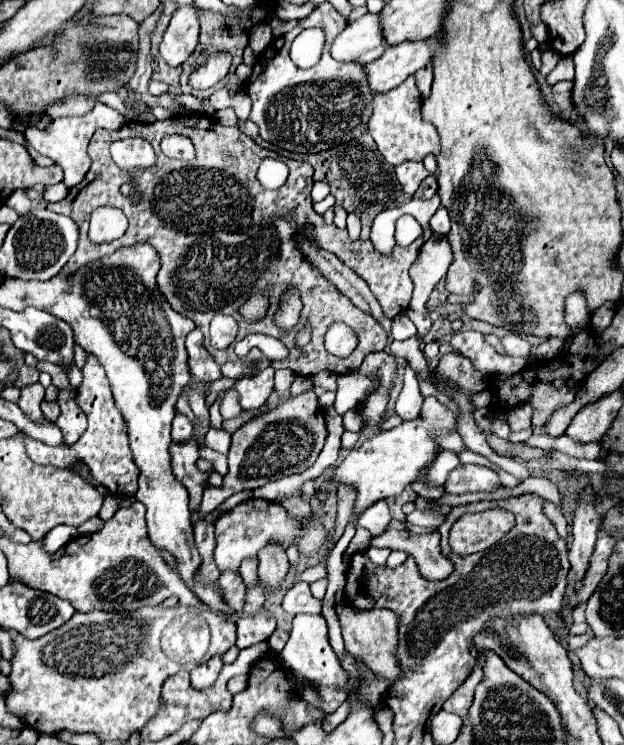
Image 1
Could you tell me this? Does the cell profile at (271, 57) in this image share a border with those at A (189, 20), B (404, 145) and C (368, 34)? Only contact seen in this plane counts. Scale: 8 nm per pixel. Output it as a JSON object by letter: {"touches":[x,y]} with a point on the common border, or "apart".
{"A":"apart","B":{"touches":[372,112]},"C":{"touches":[340,60]}}

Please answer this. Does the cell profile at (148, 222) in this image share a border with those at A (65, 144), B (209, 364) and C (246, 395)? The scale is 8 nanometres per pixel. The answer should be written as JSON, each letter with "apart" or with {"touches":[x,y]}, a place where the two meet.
{"A":{"touches":[88,151]},"B":{"touches":[214,360]},"C":{"touches":[266,367]}}

